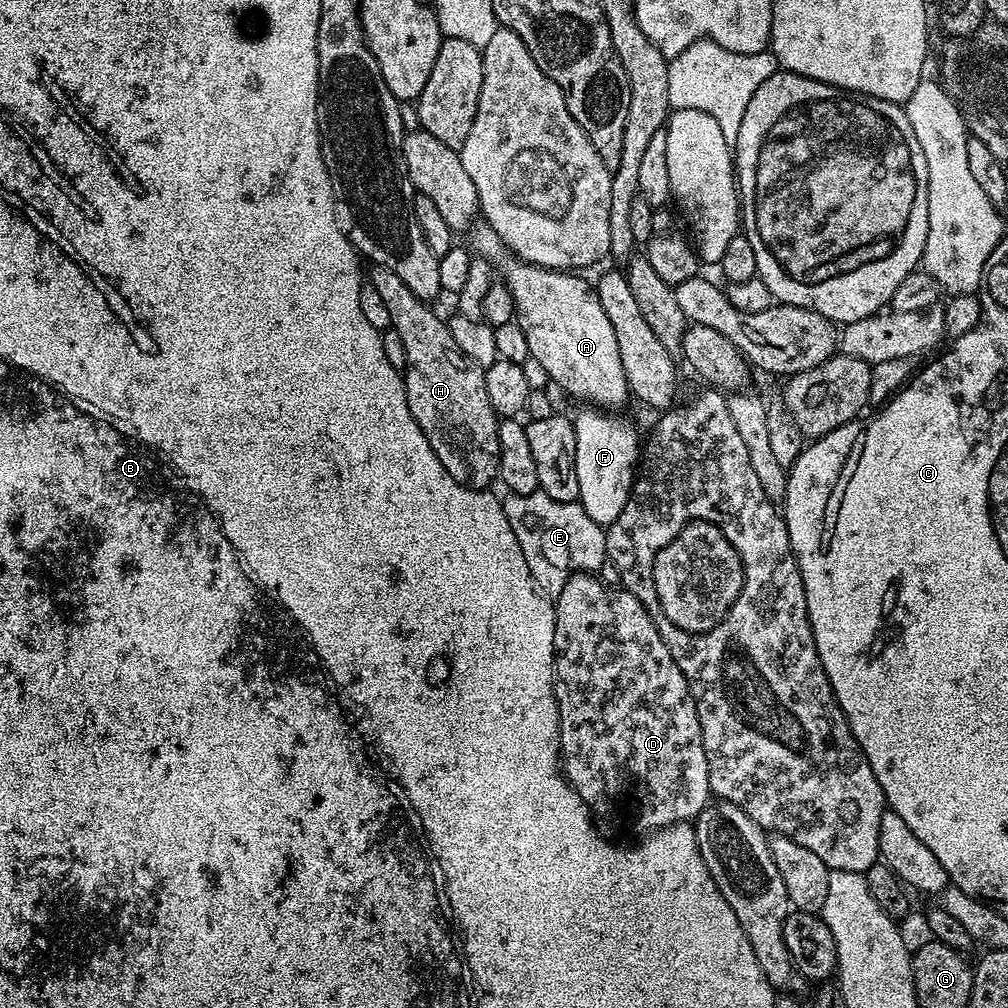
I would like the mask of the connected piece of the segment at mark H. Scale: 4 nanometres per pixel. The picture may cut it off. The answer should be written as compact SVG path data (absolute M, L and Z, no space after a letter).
M376 266L371 269L370 282L378 294L386 301L386 310L390 310L391 331L402 338L402 346L406 346L407 368L403 369L404 389L406 390L406 402L410 406L410 414L414 414L414 422L426 434L434 454L438 454L438 462L446 466L450 478L467 488L487 489L491 480L495 481L498 476L498 426L500 420L497 417L494 406L490 406L490 394L486 394L486 378L484 369L478 367L450 338L450 330L447 323L436 312L431 312L429 305L420 300L390 270Z

